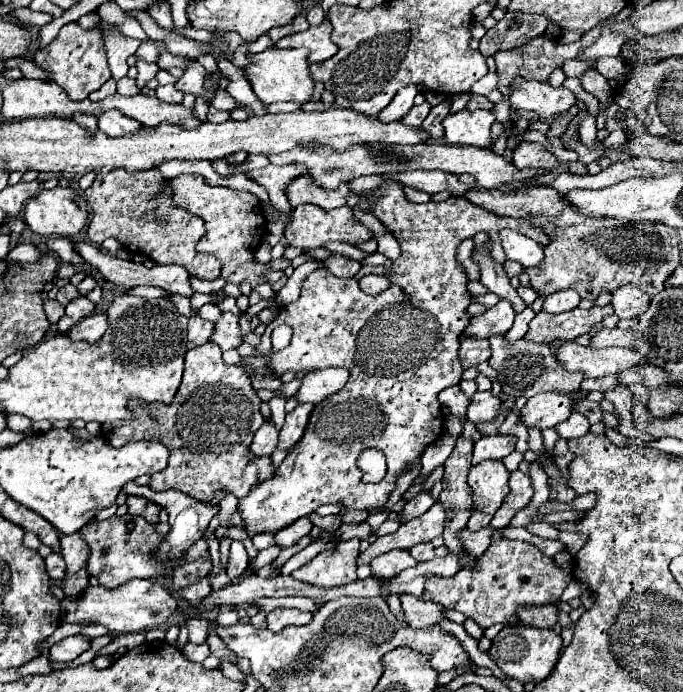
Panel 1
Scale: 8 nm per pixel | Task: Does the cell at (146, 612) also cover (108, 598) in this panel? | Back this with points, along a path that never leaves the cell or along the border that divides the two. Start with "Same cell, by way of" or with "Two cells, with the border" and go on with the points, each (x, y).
Same cell, by way of (140, 614)

